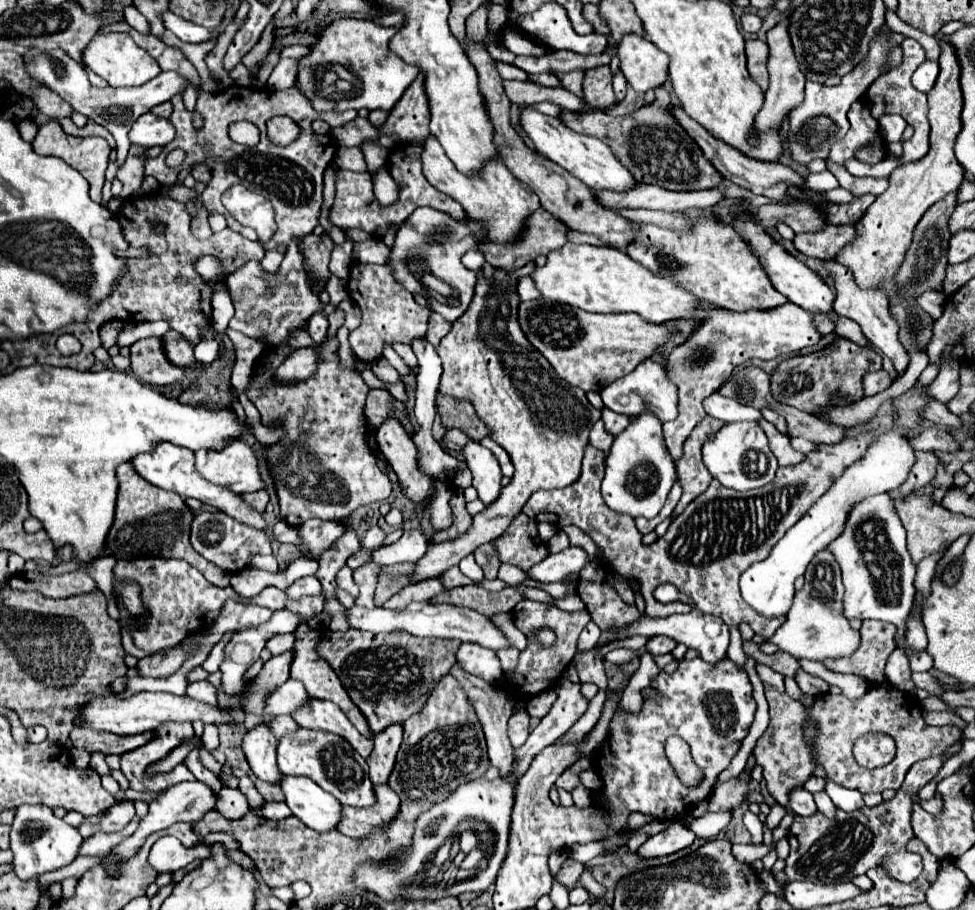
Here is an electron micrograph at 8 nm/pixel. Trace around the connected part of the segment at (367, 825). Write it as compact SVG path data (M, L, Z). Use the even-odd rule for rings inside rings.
M375 786L377 790L377 806L369 810L357 810L353 806L345 808L345 818L341 820L341 826L337 828L341 834L357 840L365 840L369 834L373 834L379 828L385 828L391 824L399 814L399 796L389 786Z

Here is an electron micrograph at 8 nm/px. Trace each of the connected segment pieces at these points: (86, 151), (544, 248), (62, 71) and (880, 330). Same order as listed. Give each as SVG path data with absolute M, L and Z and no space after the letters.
M49 122L43 124L39 128L39 134L33 140L33 150L39 156L59 156L61 160L65 160L71 168L75 168L77 172L81 172L81 176L89 182L90 197L94 202L101 203L102 188L105 182L105 170L107 170L109 152L109 144L99 138L99 136L87 136L87 138L75 138L63 132L63 128L57 122Z
M539 208L529 218L527 230L519 242L513 246L501 246L485 240L481 244L481 250L493 268L517 270L535 260L539 254L547 256L549 252L563 248L567 242L567 226L561 220L553 218L545 208Z
M61 48L49 50L49 52L29 50L25 54L25 60L27 60L27 70L31 76L41 80L47 88L53 88L53 92L57 92L63 100L67 100L73 110L85 114L89 120L105 126L113 134L113 138L117 142L117 166L123 166L123 162L127 158L127 150L131 146L131 140L127 134L129 134L133 122L141 114L147 114L153 106L167 102L177 94L183 94L189 86L189 80L185 76L181 76L179 72L161 72L157 78L149 80L145 86L99 90L99 88L89 84L87 72L83 70L83 66L79 62L71 60L71 56Z
M827 260L825 266L831 270L831 274L833 274L833 278L835 278L835 294L837 294L835 306L833 306L835 312L837 312L839 316L845 316L845 318L857 322L857 324L861 326L863 334L867 336L867 340L869 340L879 352L883 352L885 356L891 358L897 376L901 376L901 374L905 372L907 364L909 364L909 356L907 356L907 350L903 348L903 344L899 342L899 336L897 336L899 326L897 326L897 322L893 322L893 318L891 318L891 314L889 314L887 298L885 298L885 294L883 294L883 290L861 290L861 288L853 282L851 272L845 270L843 266L837 266L837 264L833 264L831 260Z

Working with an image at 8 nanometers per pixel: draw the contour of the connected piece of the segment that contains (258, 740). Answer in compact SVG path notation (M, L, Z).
M261 724L253 730L247 730L243 738L243 750L247 756L247 762L253 770L253 774L259 780L265 780L269 784L279 784L283 774L277 768L277 738L273 732Z

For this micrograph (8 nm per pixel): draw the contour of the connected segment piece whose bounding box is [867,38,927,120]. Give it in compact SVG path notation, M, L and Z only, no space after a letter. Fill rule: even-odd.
M905 38L901 44L903 50L903 58L901 64L893 70L889 70L889 74L881 76L869 90L867 90L867 100L869 100L869 110L873 114L875 120L879 120L883 114L893 114L893 112L927 112L927 94L919 92L913 88L911 84L911 74L917 70L917 66L921 62L925 62L925 50L921 48L921 44L913 38Z

